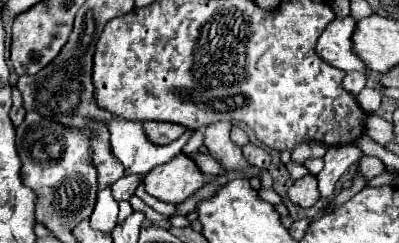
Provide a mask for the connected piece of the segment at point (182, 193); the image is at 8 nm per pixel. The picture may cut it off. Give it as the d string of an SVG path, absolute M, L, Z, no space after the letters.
M178 154L170 162L156 166L144 178L146 192L156 200L168 204L184 202L194 192L198 192L206 182L208 178L186 154Z

